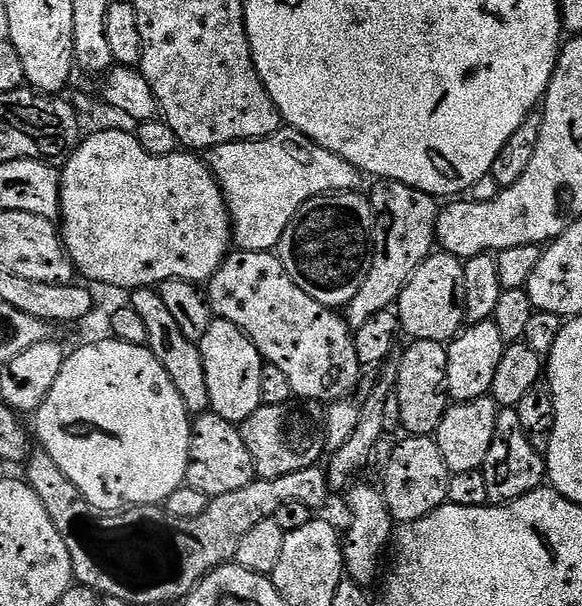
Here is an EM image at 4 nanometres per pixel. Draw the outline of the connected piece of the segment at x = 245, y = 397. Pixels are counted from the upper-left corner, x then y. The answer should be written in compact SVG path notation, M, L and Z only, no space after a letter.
M214 318L199 340L201 364L205 374L204 398L209 398L212 414L223 417L228 423L242 424L263 406L261 399L261 367L263 360L259 349L237 326L226 319Z

